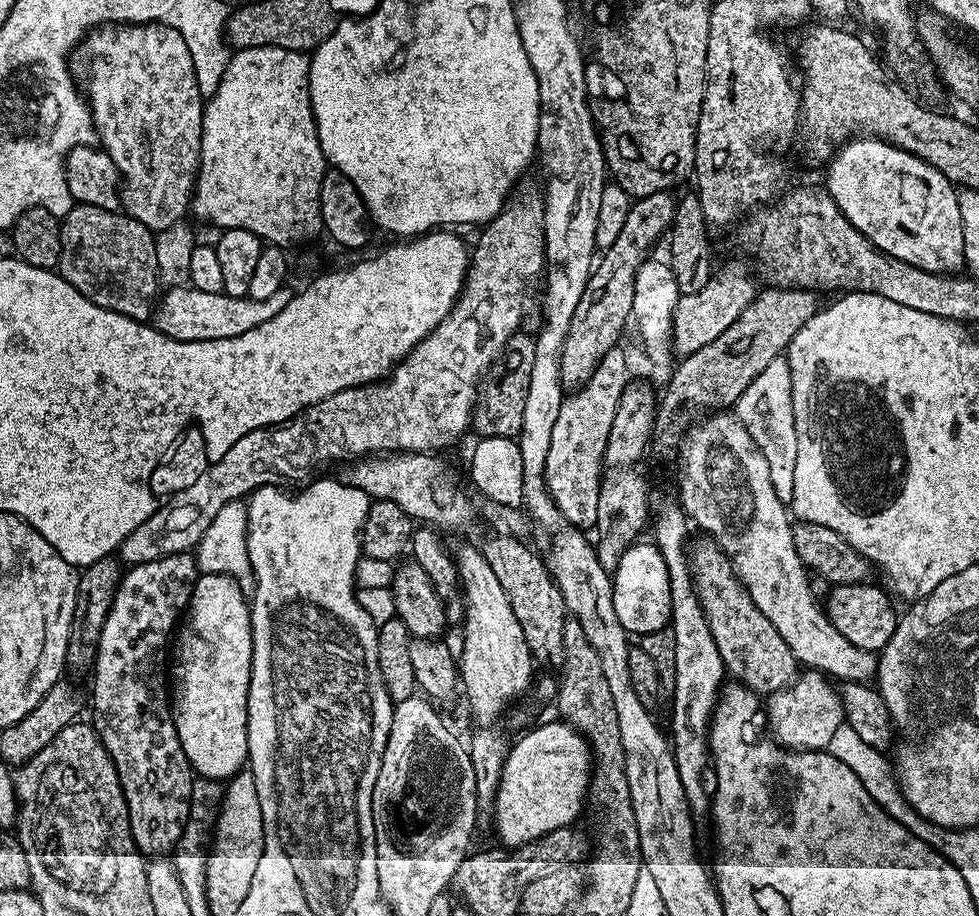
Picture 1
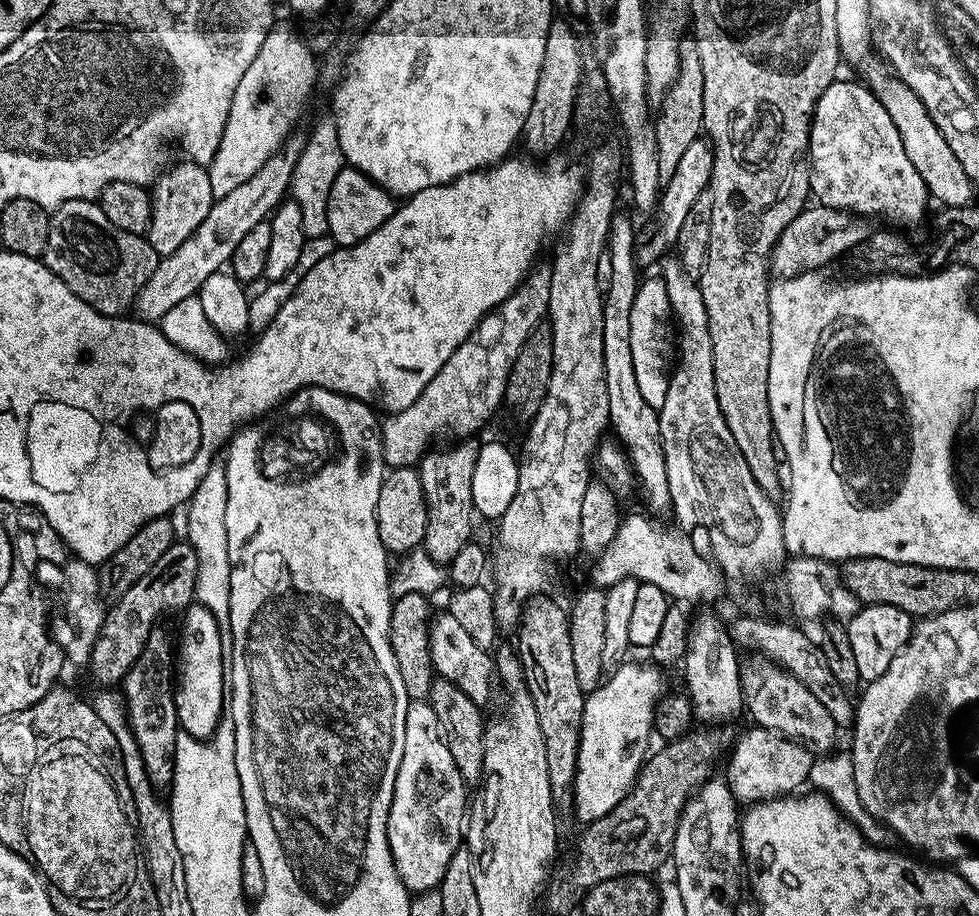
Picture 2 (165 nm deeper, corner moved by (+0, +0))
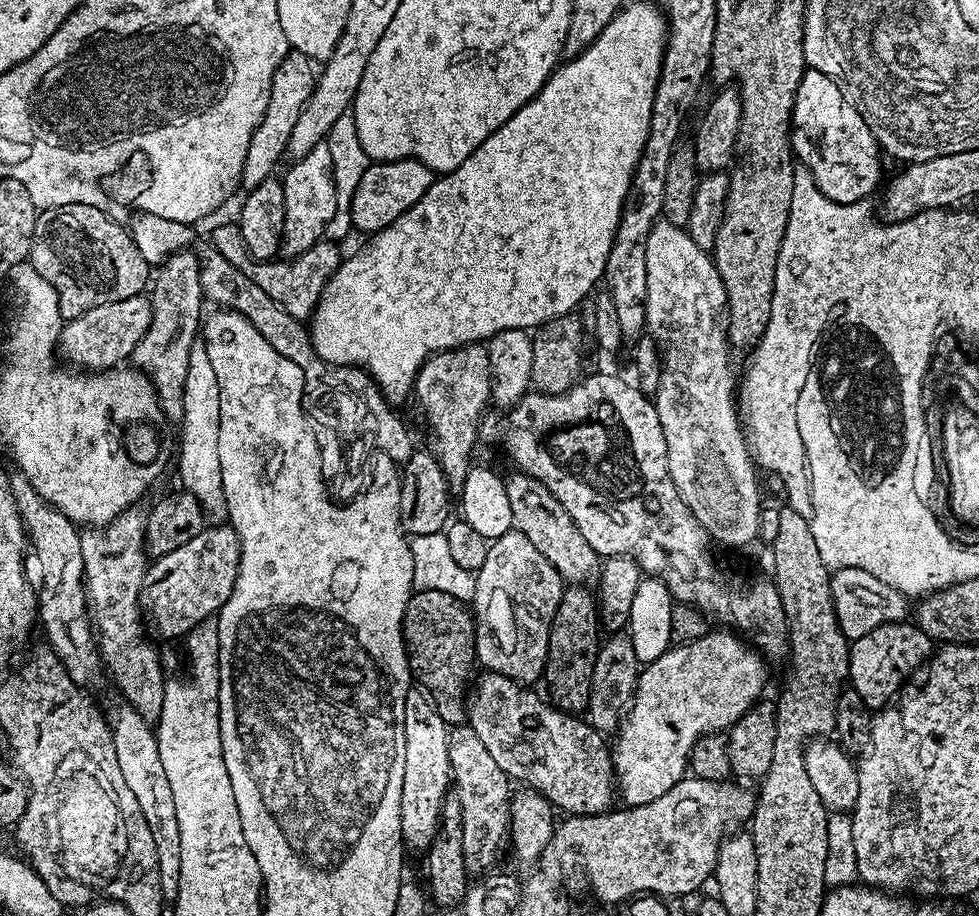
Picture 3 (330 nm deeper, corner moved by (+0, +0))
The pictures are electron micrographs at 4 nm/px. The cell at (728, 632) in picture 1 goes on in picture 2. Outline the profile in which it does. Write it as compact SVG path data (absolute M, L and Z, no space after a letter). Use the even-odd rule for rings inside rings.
M756 654L753 660L745 659L742 664L742 683L744 685L744 702L746 712L752 715L751 723L771 732L781 732L791 740L807 744L816 754L828 754L836 744L838 725L826 706L810 694L810 690L794 678L785 668L769 660L767 656Z

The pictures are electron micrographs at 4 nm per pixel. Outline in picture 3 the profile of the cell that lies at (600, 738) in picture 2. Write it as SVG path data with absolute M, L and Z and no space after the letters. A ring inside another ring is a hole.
M728 630L719 631L709 631L707 636L689 644L669 647L662 658L653 664L643 665L630 707L614 732L616 744L614 740L610 748L614 784L619 799L621 796L624 799L621 801L627 807L642 806L646 802L654 802L654 798L662 798L670 786L685 779L688 755L696 739L707 732L723 733L761 699L766 667L764 657L749 647L739 635Z

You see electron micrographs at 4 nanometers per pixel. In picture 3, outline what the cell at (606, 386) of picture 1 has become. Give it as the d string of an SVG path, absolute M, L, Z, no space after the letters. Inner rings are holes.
M515 530L489 543L486 562L482 562L474 575L476 658L479 667L489 672L501 672L511 680L539 681L544 675L550 626L564 593L565 581L530 543L530 538Z

